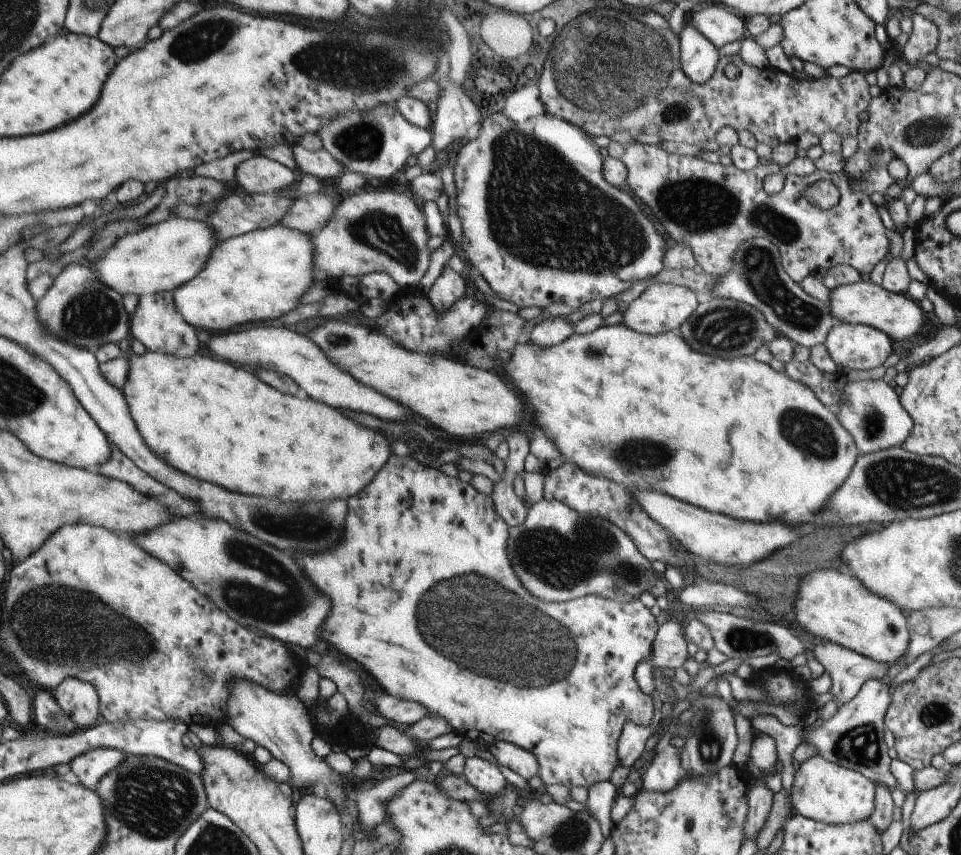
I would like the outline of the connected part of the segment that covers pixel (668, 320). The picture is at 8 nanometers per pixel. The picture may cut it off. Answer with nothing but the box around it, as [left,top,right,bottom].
[622,283,698,334]

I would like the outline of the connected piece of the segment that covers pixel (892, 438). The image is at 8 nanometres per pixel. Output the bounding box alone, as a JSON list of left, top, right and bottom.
[838,379,913,454]

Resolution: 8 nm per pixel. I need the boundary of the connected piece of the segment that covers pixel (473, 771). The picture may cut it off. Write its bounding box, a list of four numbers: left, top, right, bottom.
[462,758,507,799]

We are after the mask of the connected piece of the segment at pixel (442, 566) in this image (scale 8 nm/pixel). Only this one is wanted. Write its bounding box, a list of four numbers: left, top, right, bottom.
[302,456,659,789]

